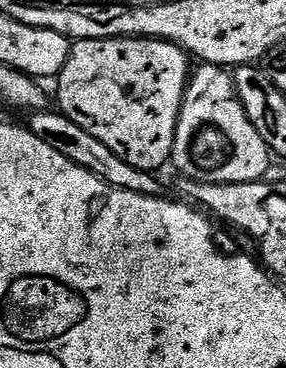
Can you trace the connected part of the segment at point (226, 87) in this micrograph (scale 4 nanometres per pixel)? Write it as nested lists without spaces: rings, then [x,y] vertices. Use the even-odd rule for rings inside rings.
[[[199,64],[191,72],[182,100],[172,165],[183,173],[183,178],[200,183],[252,183],[269,174],[270,161],[269,147],[238,100],[233,76],[223,66]]]

